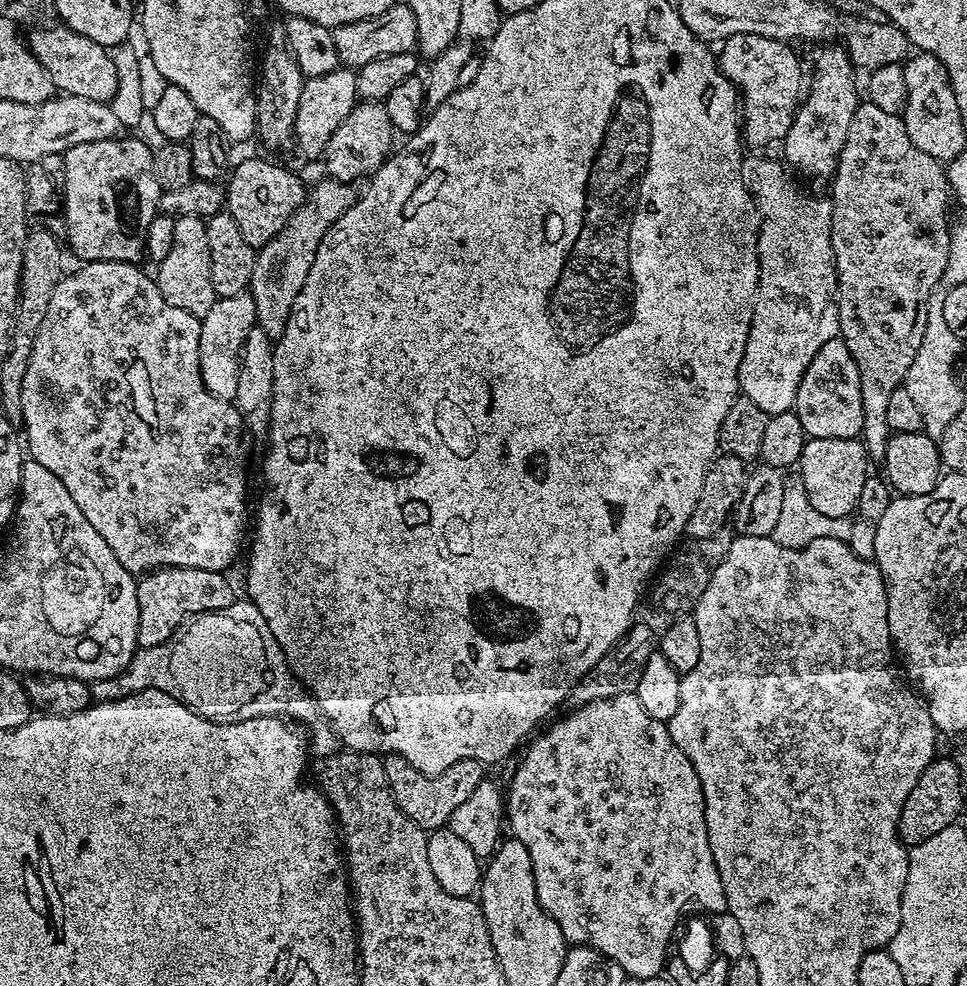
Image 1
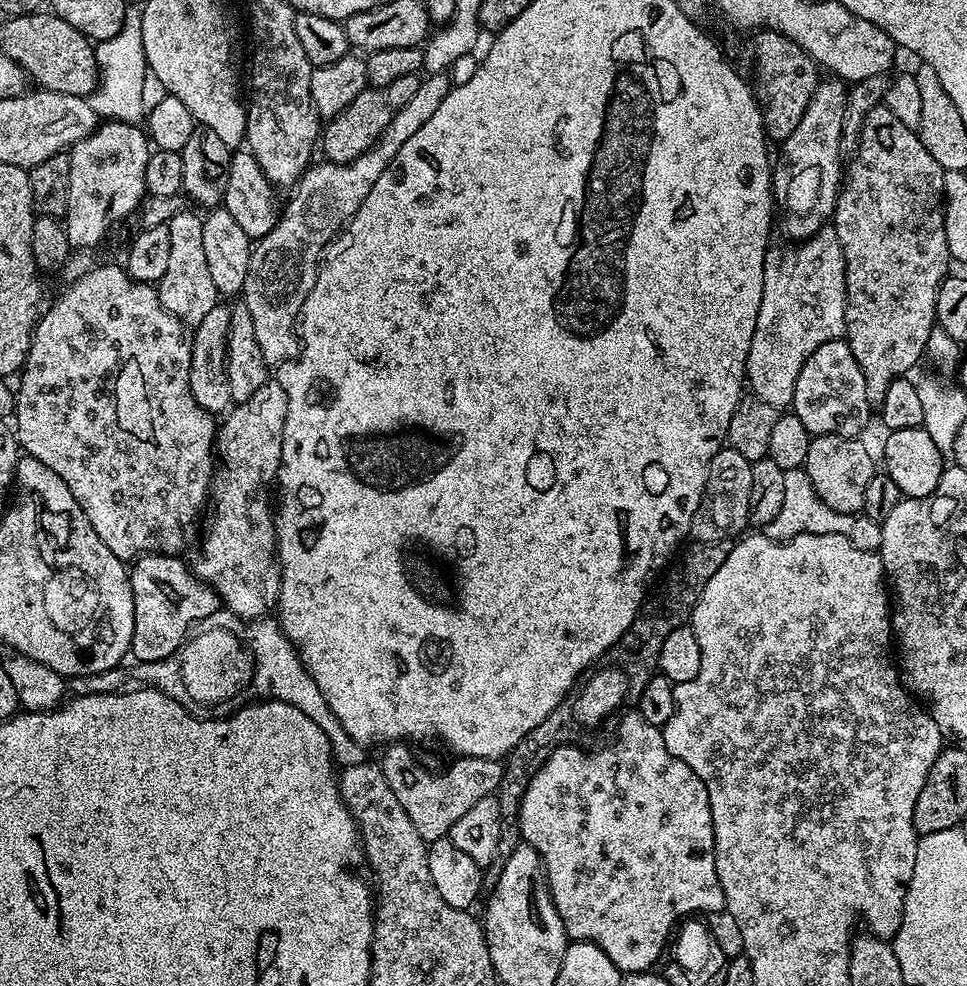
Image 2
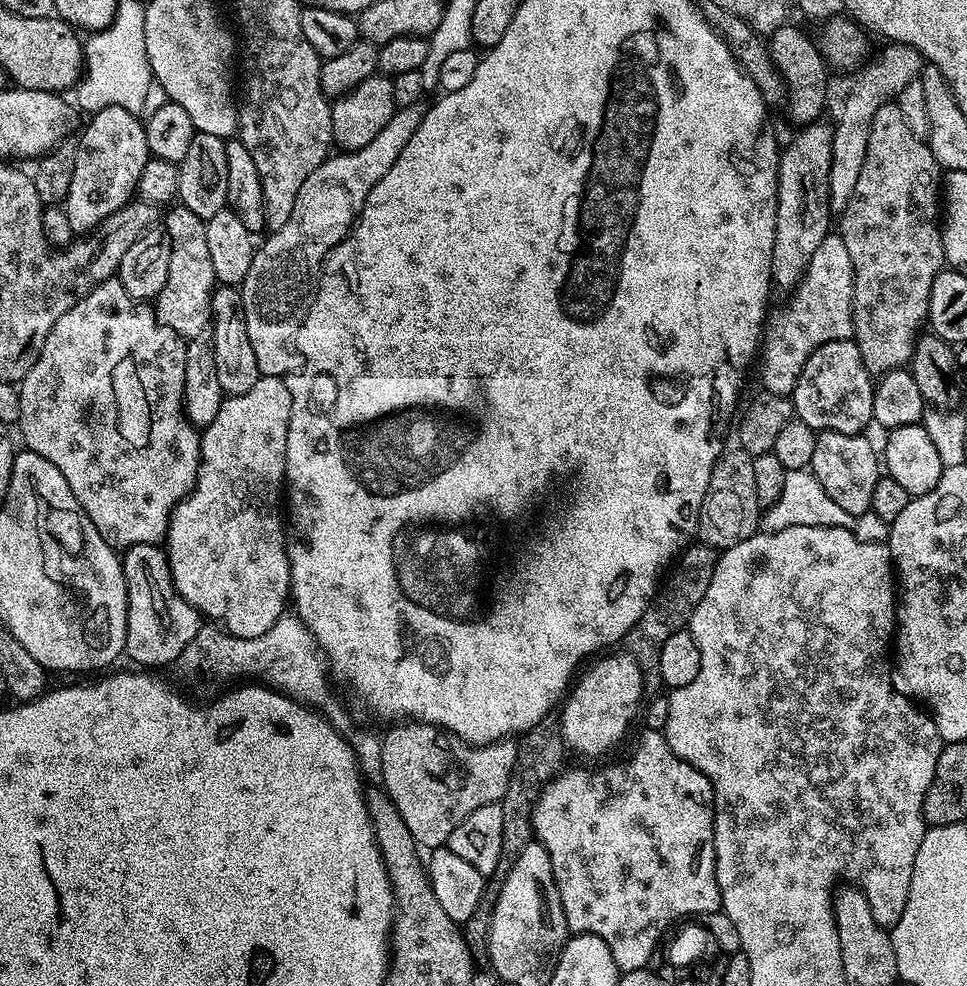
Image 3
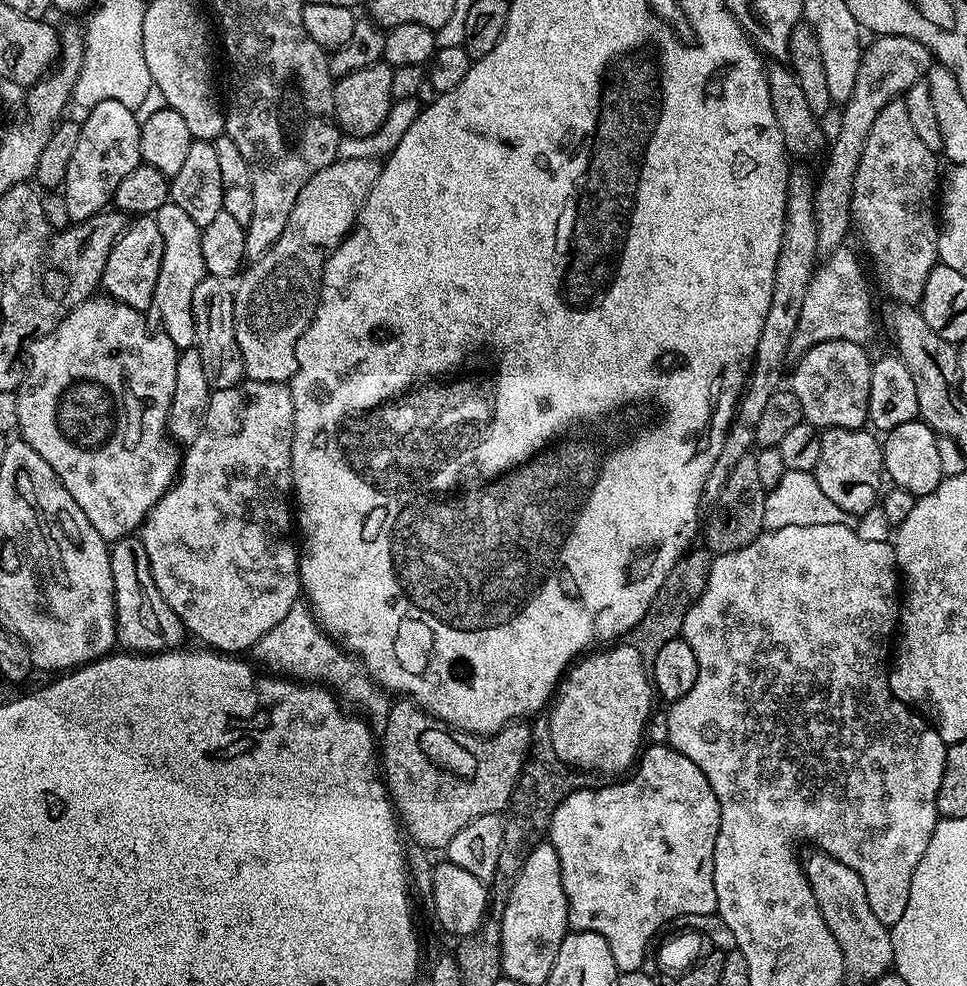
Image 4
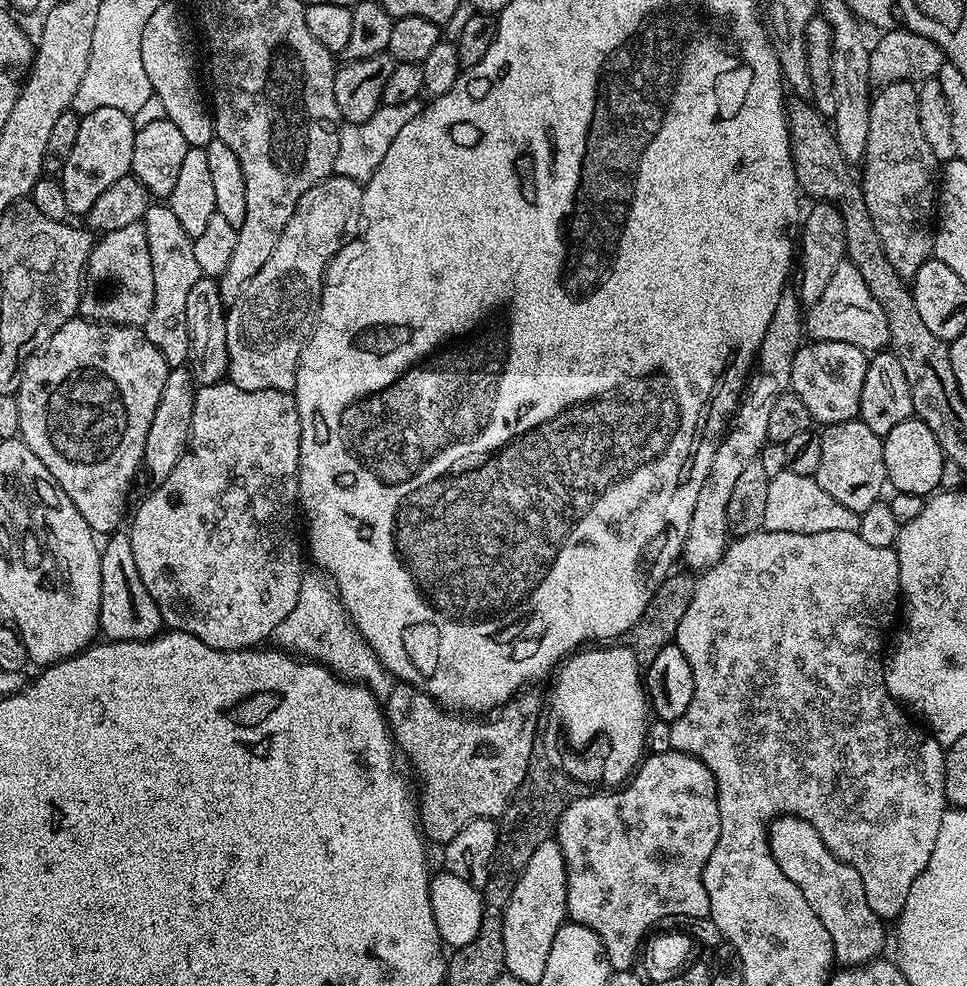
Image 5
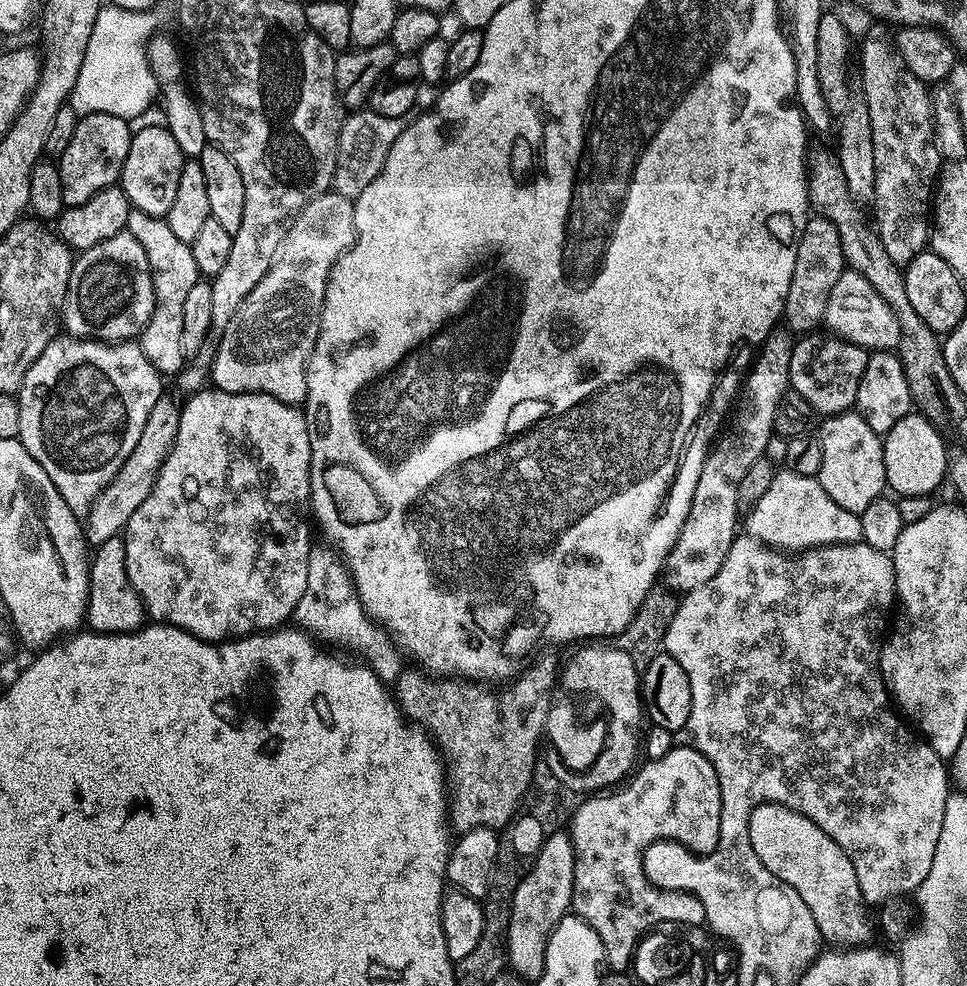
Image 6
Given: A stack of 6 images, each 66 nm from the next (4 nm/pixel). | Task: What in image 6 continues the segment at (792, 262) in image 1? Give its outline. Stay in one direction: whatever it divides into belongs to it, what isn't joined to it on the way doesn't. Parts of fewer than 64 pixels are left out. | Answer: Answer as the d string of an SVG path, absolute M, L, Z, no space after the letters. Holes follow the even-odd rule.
M845 270L838 282L834 282L822 324L831 335L841 336L843 340L857 344L869 353L890 352L900 346L900 323L894 310L890 310L882 294L878 294L878 290L874 290L874 286L870 286L870 282L862 278L862 274L851 270Z

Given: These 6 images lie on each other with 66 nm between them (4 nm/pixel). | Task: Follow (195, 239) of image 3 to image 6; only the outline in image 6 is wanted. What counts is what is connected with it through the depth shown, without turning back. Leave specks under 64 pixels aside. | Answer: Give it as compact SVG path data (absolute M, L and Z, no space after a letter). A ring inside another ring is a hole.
M134 210L128 216L126 230L134 238L138 238L138 242L142 242L142 250L146 250L154 282L154 314L150 314L150 322L146 322L144 331L138 337L140 349L144 351L146 358L150 358L161 377L179 377L186 363L186 349L182 342L182 314L186 307L186 297L202 279L198 262L194 262L191 244L182 242L182 238L178 238L174 230L170 230L167 219L147 216L145 212Z

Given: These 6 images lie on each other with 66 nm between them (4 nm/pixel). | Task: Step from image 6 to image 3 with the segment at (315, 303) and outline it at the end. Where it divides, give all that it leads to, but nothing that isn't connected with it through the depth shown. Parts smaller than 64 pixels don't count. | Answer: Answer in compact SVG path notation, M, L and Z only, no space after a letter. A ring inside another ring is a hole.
M423 103L397 107L374 142L353 152L341 151L341 156L329 155L322 166L318 166L318 170L302 182L302 190L298 190L298 198L294 198L290 218L271 233L272 237L265 244L257 247L254 262L250 262L250 274L246 274L239 290L246 338L250 338L254 362L261 376L284 378L297 367L298 356L294 351L296 335L316 294L324 261L328 253L352 231L370 190L374 190L386 170L394 166L398 154L402 154L406 142L410 142L414 130L418 130L424 120L425 111Z

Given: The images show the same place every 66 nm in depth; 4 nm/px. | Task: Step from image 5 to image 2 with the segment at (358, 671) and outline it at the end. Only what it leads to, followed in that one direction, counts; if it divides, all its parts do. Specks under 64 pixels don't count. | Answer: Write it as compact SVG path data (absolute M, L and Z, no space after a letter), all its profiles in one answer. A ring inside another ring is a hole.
M221 610L215 612L213 616L209 616L203 627L194 634L194 642L196 642L196 637L202 638L202 635L220 632L220 634L230 636L240 646L240 650L248 662L248 676L232 692L222 696L224 676L218 676L218 672L202 672L202 656L186 656L186 646L190 646L190 643L194 644L188 639L185 639L177 652L168 656L168 662L158 660L158 668L156 668L158 672L154 672L154 688L165 692L171 700L177 700L185 708L199 710L204 714L210 714L210 706L213 706L210 702L222 702L228 696L248 688L244 694L245 698L242 698L242 706L261 700L281 700L290 706L298 706L298 710L302 710L306 714L306 718L310 718L310 722L318 722L318 726L322 726L332 747L332 755L337 765L365 763L365 745L359 744L354 738L350 738L350 734L346 734L342 722L338 722L334 710L330 710L324 691L318 686L318 682L314 682L314 678L310 676L304 663L300 661L296 645L288 641L286 634L280 629L279 623L272 618L257 618L249 622L247 626L236 626L236 628L244 630L244 632L240 632L240 630L234 630L234 624L230 622L231 616L232 613L227 610ZM208 684L210 686L216 684L216 690L220 690L220 696L206 698L206 690L208 690L208 694L212 692L212 688L208 688Z

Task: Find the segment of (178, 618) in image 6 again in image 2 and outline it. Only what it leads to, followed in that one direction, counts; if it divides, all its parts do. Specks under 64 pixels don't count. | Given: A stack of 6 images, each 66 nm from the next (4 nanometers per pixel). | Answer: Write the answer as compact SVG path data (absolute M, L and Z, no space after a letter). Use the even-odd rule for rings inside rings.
M269 379L268 383L259 388L257 393L251 396L246 402L236 404L223 417L222 423L219 425L216 434L215 451L218 453L218 464L224 467L224 477L219 477L218 483L214 488L214 501L211 503L212 517L208 520L208 529L204 532L204 541L200 544L200 552L204 556L200 556L194 563L194 575L197 580L208 585L213 592L220 598L221 605L233 616L239 616L240 619L253 621L257 618L264 618L269 615L270 609L276 603L276 597L280 590L280 578L278 575L278 561L276 559L276 522L274 519L274 500L268 497L268 491L273 491L274 485L277 483L280 475L280 459L282 458L282 430L284 429L284 419L286 418L286 390L282 390L279 379Z

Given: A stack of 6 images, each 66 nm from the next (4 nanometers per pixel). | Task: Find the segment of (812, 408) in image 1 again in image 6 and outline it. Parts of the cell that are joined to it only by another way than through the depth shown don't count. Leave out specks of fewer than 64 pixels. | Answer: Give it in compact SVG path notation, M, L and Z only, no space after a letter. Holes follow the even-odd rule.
M804 334L792 345L788 382L791 391L802 394L821 417L837 416L855 405L858 382L862 382L862 370L866 370L869 353L857 344L831 334Z

